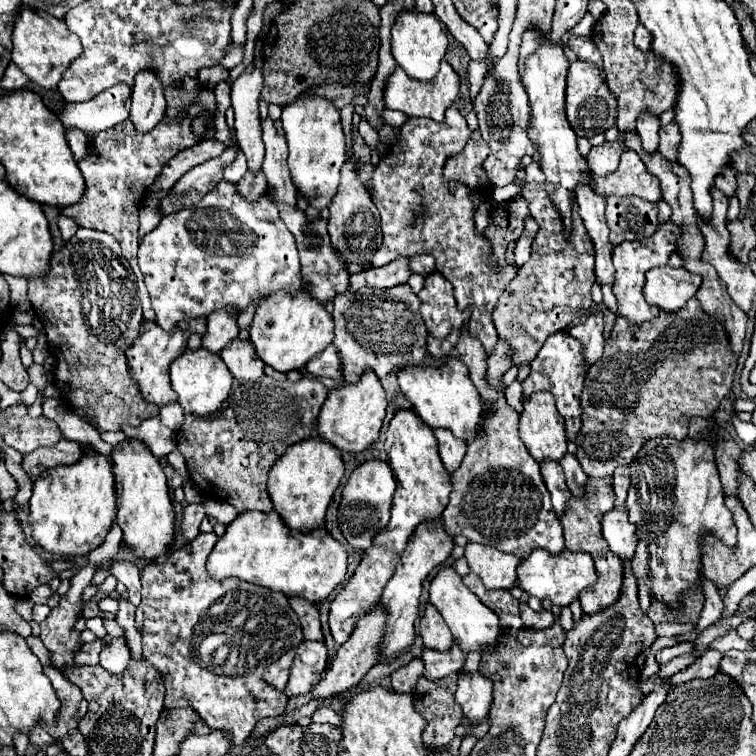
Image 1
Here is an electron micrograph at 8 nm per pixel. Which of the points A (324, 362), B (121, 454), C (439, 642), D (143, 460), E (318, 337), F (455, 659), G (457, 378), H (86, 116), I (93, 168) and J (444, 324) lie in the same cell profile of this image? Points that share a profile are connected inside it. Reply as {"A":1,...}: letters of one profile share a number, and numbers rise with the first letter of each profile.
{"A":1,"B":2,"C":3,"D":2,"E":4,"F":5,"G":6,"H":7,"I":8,"J":9}

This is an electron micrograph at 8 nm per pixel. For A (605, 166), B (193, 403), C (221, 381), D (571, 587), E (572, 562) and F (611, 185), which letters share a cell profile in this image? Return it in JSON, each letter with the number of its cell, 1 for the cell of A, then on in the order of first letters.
{"A":1,"B":2,"C":2,"D":3,"E":3,"F":4}

